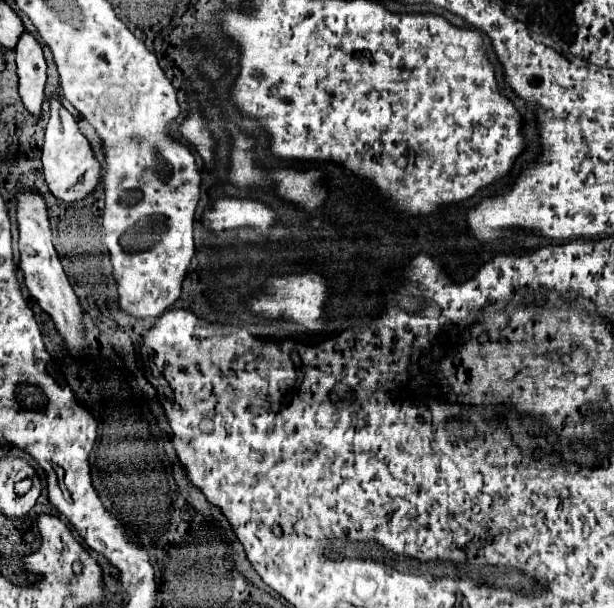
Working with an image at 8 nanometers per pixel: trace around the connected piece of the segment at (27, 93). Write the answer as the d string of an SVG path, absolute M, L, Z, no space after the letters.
M24 31L16 45L16 65L18 65L18 93L26 111L42 119L44 85L46 85L46 61L40 43Z

